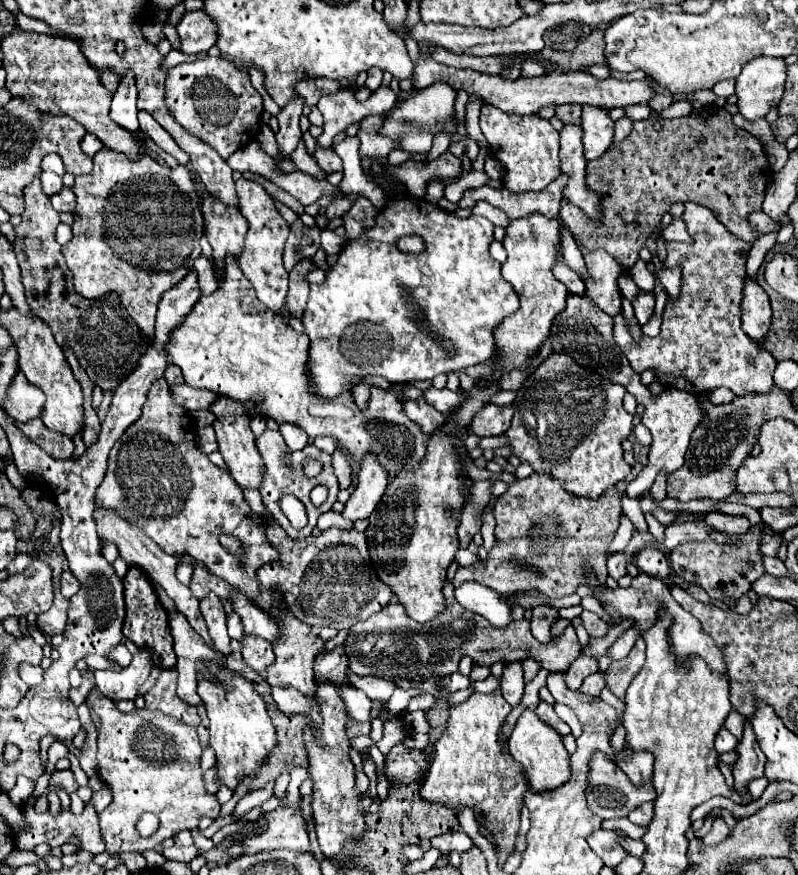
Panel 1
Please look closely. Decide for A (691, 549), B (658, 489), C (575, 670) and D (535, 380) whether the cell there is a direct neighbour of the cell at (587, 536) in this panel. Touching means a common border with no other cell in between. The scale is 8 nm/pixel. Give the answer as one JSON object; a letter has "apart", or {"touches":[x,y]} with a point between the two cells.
{"A":"apart","B":"apart","C":"apart","D":{"touches":[572,492]}}

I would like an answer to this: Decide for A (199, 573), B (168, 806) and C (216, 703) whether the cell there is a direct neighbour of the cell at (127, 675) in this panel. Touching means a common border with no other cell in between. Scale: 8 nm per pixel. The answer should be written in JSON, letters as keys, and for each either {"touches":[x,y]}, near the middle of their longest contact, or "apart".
{"A":"apart","B":{"touches":[103,695]},"C":"apart"}

